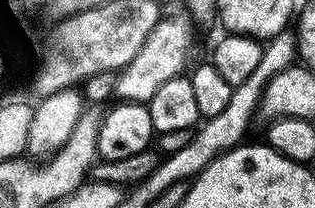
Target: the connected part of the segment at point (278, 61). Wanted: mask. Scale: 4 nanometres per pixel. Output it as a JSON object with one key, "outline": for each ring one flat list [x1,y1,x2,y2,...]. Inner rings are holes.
{"outline":[[292,33,277,34,264,43,259,68,255,68,255,72,251,72,251,76,247,76,247,80,243,80,243,84,233,88,227,108,223,108,223,112,219,112,217,118,204,119,196,127,195,133,192,135,194,138,186,146,176,147,175,153,182,160,187,160,191,164,191,171,206,170,220,154,226,154,234,146,242,145,244,138,241,137,249,130,249,120,251,122,254,119,257,103,261,101,265,85,270,82,274,75,285,70,286,67,294,65,297,57,297,43]]}

